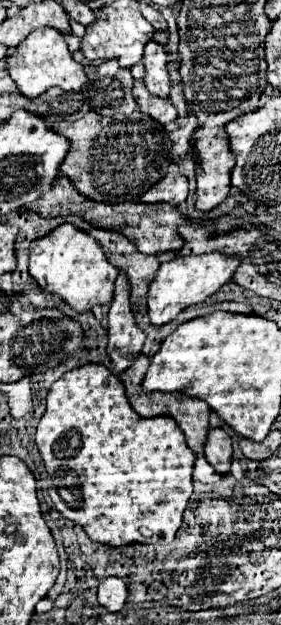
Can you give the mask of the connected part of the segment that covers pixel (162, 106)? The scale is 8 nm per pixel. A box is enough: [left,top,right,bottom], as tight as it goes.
[132,80,178,126]

